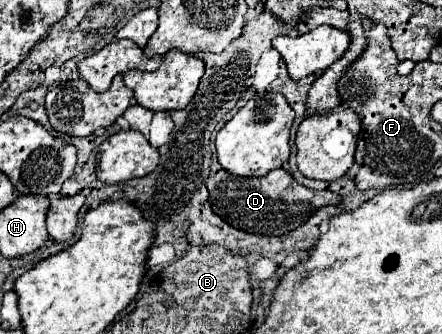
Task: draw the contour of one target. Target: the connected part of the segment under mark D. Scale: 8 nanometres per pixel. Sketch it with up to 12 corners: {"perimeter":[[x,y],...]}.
{"perimeter":[[284,168],[262,178],[220,170],[212,210],[244,232],[286,234],[342,202]]}

